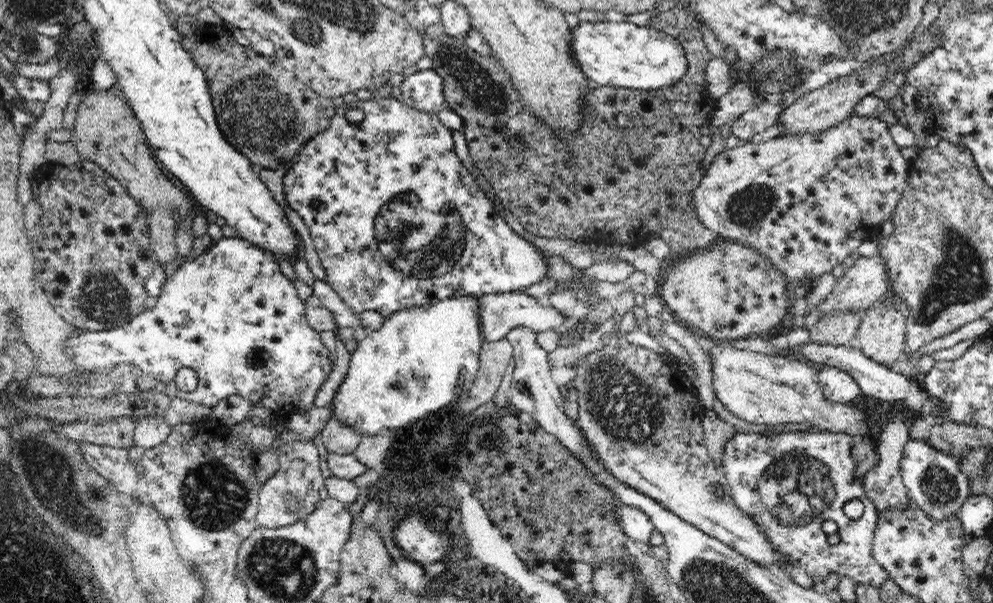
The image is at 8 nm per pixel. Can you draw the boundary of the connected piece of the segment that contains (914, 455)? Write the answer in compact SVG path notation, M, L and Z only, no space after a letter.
M911 439L908 444L905 444L903 455L900 463L901 477L903 478L906 488L909 490L909 495L913 503L930 518L930 521L940 524L941 522L958 519L962 505L971 497L972 480L961 467L961 463L950 454L928 444L926 441Z

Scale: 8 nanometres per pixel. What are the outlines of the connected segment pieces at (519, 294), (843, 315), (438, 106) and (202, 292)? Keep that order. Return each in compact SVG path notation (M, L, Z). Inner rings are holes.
M524 290L494 292L483 295L481 298L480 316L483 326L483 337L485 341L494 342L506 338L509 332L516 329L528 329L532 333L556 332L558 340L562 338L572 338L572 340L582 340L587 335L596 332L600 324L582 324L581 318L585 316L570 316L555 306L543 306L535 296L524 293Z
M842 308L818 314L818 320L809 328L809 335L814 342L849 344L856 336L861 323L863 310L860 308Z
M433 68L412 74L402 84L402 100L420 112L438 114L447 106L445 82Z
M224 237L219 241L212 241L205 253L202 253L196 259L184 262L178 271L170 274L170 278L166 279L162 292L160 292L160 296L157 296L156 304L152 308L138 312L136 316L133 316L118 328L102 331L84 331L78 338L69 340L69 354L83 368L106 368L106 366L120 364L120 362L132 362L134 366L138 366L144 372L148 372L148 374L156 376L158 380L162 380L166 384L166 392L170 396L196 402L196 404L204 404L204 406L213 407L223 398L236 396L248 401L251 409L262 408L262 410L270 410L273 417L282 420L282 422L289 421L292 416L298 416L298 414L310 414L310 412L318 410L318 407L322 407L317 405L317 396L324 383L329 379L330 373L333 373L335 361L332 354L320 341L320 332L308 324L307 316L305 315L305 301L302 301L300 296L298 296L293 282L282 274L278 261L279 257L275 252L259 244L254 244L247 239ZM180 368L192 368L192 370L196 371L199 385L195 391L181 391L176 387L174 376L176 376L176 372Z

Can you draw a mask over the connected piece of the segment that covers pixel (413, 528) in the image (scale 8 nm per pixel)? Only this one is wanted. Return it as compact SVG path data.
M414 515L403 520L397 528L399 543L402 544L411 558L415 561L440 563L442 557L442 546L446 546L446 541L442 541L440 535L430 531L424 525L422 516L420 519Z

